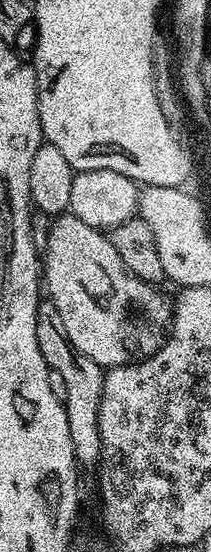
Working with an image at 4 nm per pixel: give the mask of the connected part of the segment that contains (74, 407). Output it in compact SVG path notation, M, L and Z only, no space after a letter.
M43 300L38 303L36 338L40 340L40 350L44 352L44 360L51 370L60 372L64 384L68 387L68 396L64 405L68 416L68 432L72 432L74 457L83 467L90 465L93 467L102 457L98 413L100 412L100 396L104 392L104 380L106 379L104 368L96 364L96 360L88 360L88 356L80 353L72 344L72 340L68 340L64 320L60 320L60 312L56 312L54 302Z

